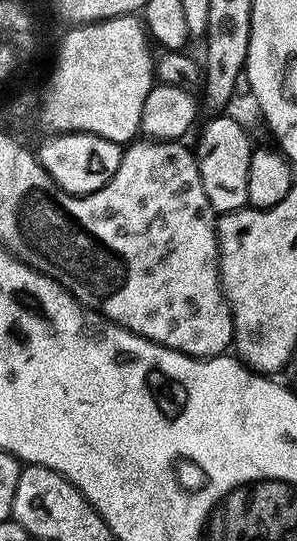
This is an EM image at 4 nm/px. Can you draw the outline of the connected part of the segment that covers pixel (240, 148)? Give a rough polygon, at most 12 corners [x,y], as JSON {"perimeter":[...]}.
{"perimeter":[[213,116],[195,145],[214,211],[249,206],[255,142],[235,119]]}

